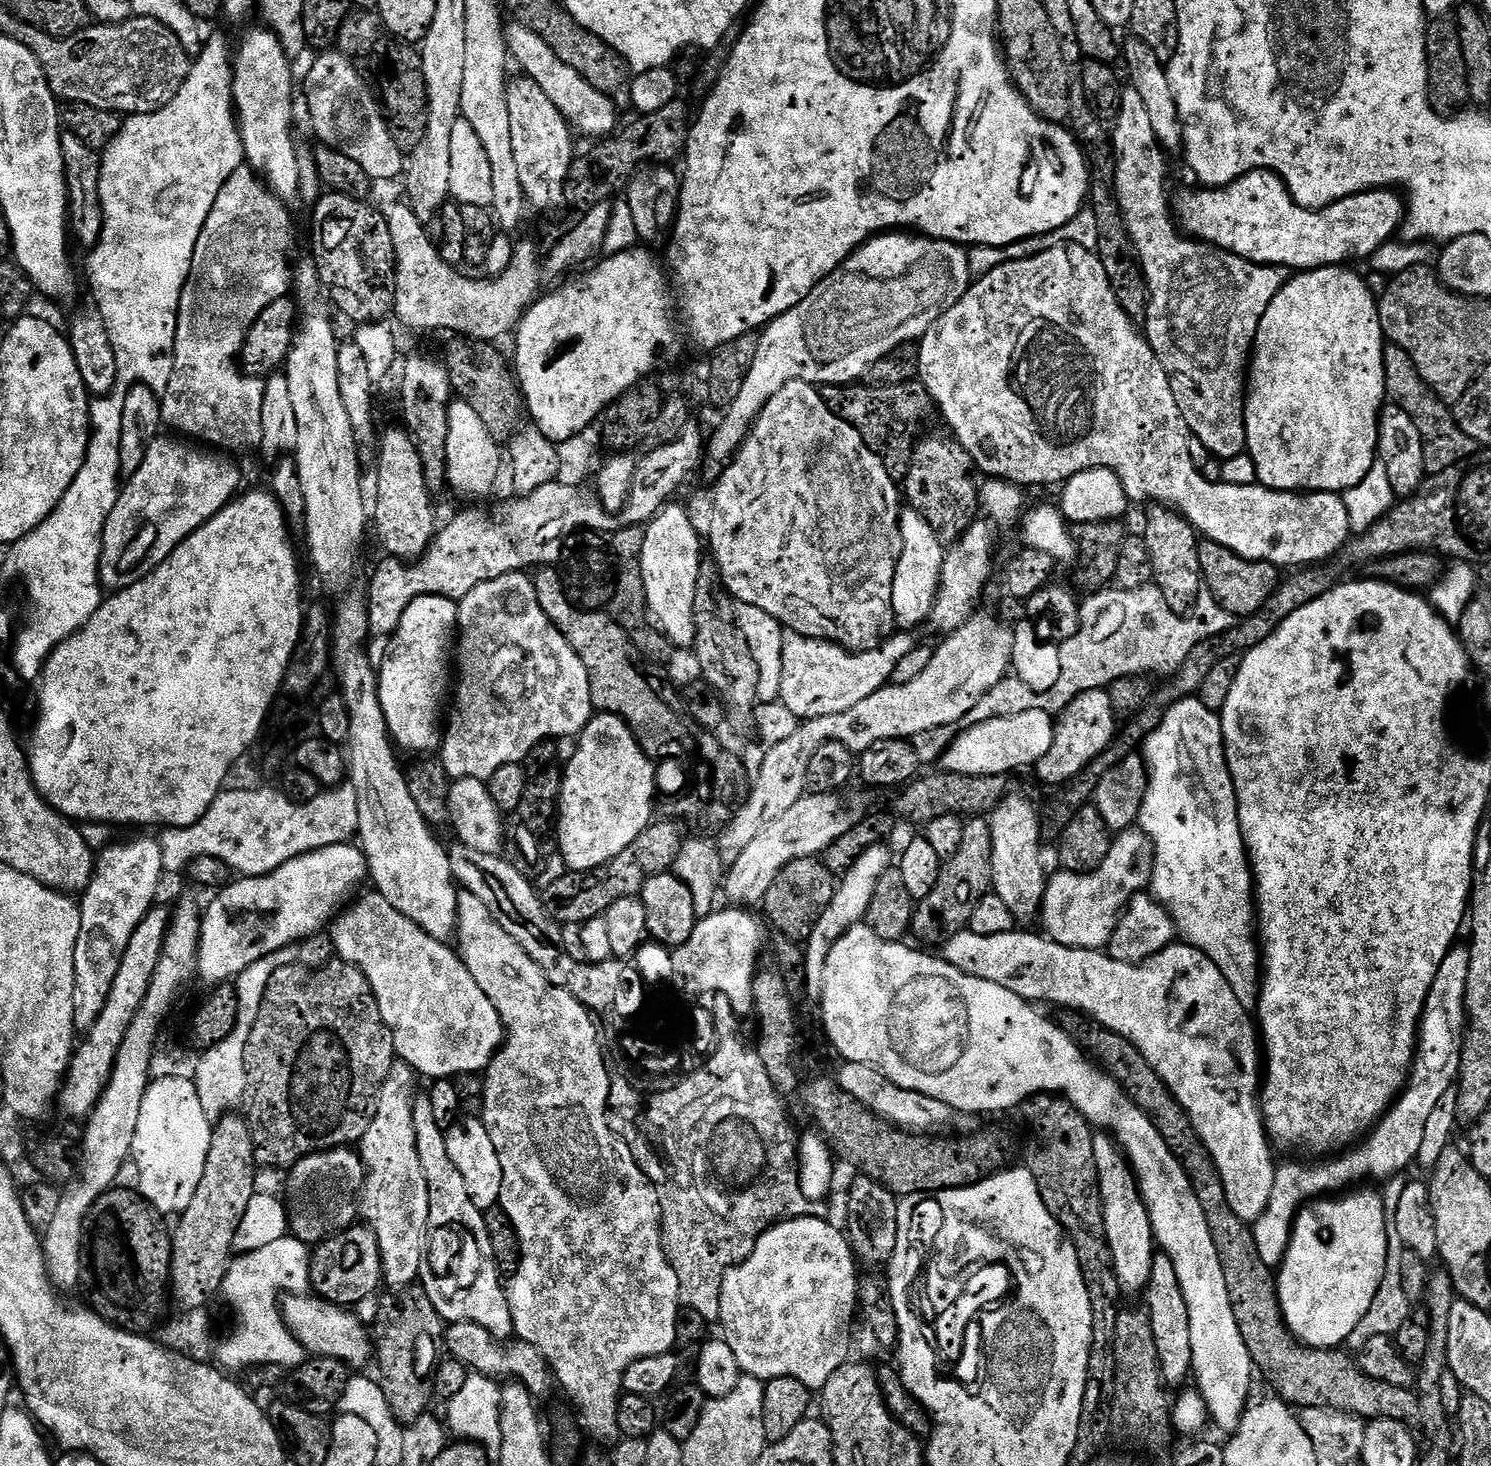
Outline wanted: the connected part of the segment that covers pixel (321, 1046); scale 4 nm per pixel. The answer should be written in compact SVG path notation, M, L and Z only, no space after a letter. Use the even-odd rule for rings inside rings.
M333 958L328 964L314 970L305 968L297 962L283 964L281 968L274 969L271 976L268 977L268 984L264 988L262 998L262 1010L258 1010L258 1018L254 1018L254 1030L250 1030L250 1038L246 1042L244 1051L244 1074L248 1081L246 1096L247 1104L249 1103L246 1119L248 1127L252 1129L252 1153L256 1155L257 1165L261 1169L283 1168L283 1170L288 1170L300 1159L314 1155L316 1152L359 1145L372 1121L376 1095L380 1093L380 1088L386 1082L396 1059L394 1038L390 1034L386 1022L382 1022L378 1002L374 998L370 982L366 982L362 970L358 970L353 964L347 964L346 961L339 958Z

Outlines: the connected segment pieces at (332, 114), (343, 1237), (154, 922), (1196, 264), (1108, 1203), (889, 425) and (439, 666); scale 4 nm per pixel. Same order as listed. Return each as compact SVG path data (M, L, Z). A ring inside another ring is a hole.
M324 50L317 56L320 57L313 62L312 69L304 80L304 92L308 95L308 116L312 119L312 128L320 139L319 143L325 148L346 154L346 158L354 158L354 162L358 162L358 166L362 166L362 170L366 170L372 180L399 177L406 168L405 153L394 142L377 97L369 85L368 88L364 85L364 80L356 69L357 65L339 50Z
M367 1226L348 1227L311 1249L308 1283L311 1291L327 1303L349 1306L348 1304L360 1304L372 1295L375 1297L381 1291L379 1288L382 1288L383 1275L378 1238L374 1230Z
M153 907L151 912L147 912L144 920L138 926L138 930L134 930L130 944L126 946L126 954L122 954L118 975L114 978L114 986L110 986L106 1006L102 1006L102 1014L98 1016L94 1026L87 1029L85 1036L88 1037L85 1040L83 1037L75 1049L72 1062L68 1066L66 1083L61 1087L58 1097L58 1104L64 1107L64 1112L68 1116L86 1118L92 1113L98 1098L108 1084L116 1055L126 1038L126 1030L130 1026L130 1022L134 1022L134 1014L138 1014L138 1010L146 998L146 990L150 990L154 966L158 964L170 919L169 909L160 907Z
M1128 86L1121 91L1120 110L1115 113L1114 120L1116 129L1111 129L1110 139L1116 152L1116 197L1124 225L1141 261L1152 260L1159 252L1161 256L1160 268L1152 273L1149 271L1146 276L1148 311L1142 321L1146 339L1158 362L1169 374L1178 410L1195 443L1197 440L1209 452L1209 457L1220 462L1245 455L1244 398L1250 353L1262 314L1266 314L1266 306L1274 302L1274 294L1278 294L1289 280L1289 269L1274 264L1255 264L1232 252L1181 235L1174 219L1173 201L1172 204L1168 201L1166 153L1154 134L1154 126L1150 126L1150 114L1138 90Z
M1101 1139L1099 1141L1098 1155L1095 1159L1096 1169L1100 1171L1100 1194L1104 1201L1106 1238L1110 1246L1112 1265L1120 1283L1121 1293L1136 1292L1136 1294L1140 1294L1148 1287L1152 1269L1154 1255L1152 1223L1148 1217L1148 1207L1144 1205L1144 1200L1140 1196L1139 1187L1127 1159L1117 1151L1113 1141L1108 1140Z
M919 382L856 387L858 386L824 386L819 389L819 393L835 416L858 430L864 445L884 461L884 466L893 480L903 481L908 474L909 457L906 453L914 444L914 439L912 440L904 424L920 424L934 412L932 398Z
M419 596L406 606L402 622L387 641L388 653L378 664L378 691L382 714L388 723L388 734L397 749L424 752L435 744L437 747L436 723L440 720L444 691L450 688L448 660L450 664L459 613L457 601L450 598Z

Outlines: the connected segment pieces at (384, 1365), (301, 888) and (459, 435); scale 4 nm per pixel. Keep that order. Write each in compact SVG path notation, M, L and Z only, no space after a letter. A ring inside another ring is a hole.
M409 1286L387 1294L389 1296L379 1297L376 1325L370 1328L374 1337L374 1360L380 1363L378 1383L385 1392L389 1410L396 1421L409 1426L421 1419L428 1412L427 1408L434 1404L432 1373L438 1363L436 1344L438 1348L446 1324L440 1319L438 1310L434 1310L430 1298L426 1298L423 1288Z
M352 842L347 844L335 844L334 846L328 846L322 850L311 852L306 856L299 856L290 862L286 862L282 866L278 866L278 870L274 870L265 876L246 876L233 879L231 884L226 885L225 888L219 889L219 891L213 895L216 897L213 898L212 905L210 905L209 908L205 907L203 909L200 922L200 950L196 953L198 976L201 976L201 978L208 983L208 986L235 981L236 977L242 975L251 964L258 962L263 956L268 956L271 952L277 952L283 948L295 945L297 941L304 941L308 936L312 936L316 933L323 933L325 929L331 925L338 910L343 909L345 905L349 903L348 895L359 886L360 880L367 881L368 879L368 859L364 856L364 853L360 851L359 847Z
M459 398L453 399L448 405L449 429L446 435L446 460L445 470L447 472L447 487L453 488L460 496L465 496L468 500L480 500L483 496L488 496L496 488L496 479L500 476L500 458L502 462L502 448L496 443L494 438L490 438L490 430L486 430L486 425L482 418L478 418L478 410L470 406Z

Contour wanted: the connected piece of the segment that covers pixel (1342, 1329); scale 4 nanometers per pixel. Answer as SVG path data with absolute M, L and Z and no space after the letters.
M1371 1187L1349 1191L1339 1198L1320 1198L1309 1202L1292 1221L1292 1237L1284 1260L1275 1273L1276 1293L1285 1326L1307 1348L1339 1349L1348 1341L1350 1334L1354 1334L1354 1326L1366 1318L1370 1302L1374 1302L1374 1294L1378 1294L1378 1286L1382 1286L1388 1265L1390 1216L1387 1211L1384 1213L1383 1198L1368 1188Z

